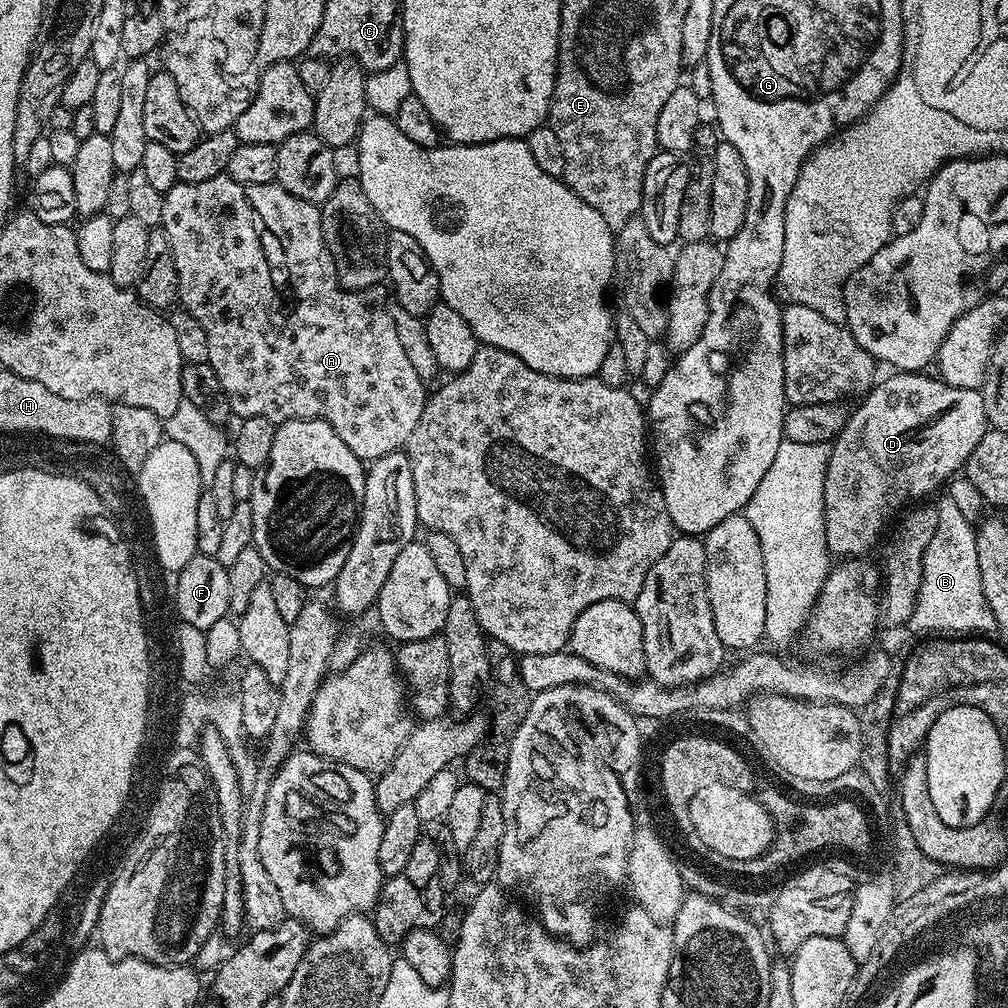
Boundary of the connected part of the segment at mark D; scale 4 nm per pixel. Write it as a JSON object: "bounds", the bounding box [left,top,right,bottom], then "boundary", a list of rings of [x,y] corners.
{"bounds":[824,371,989,558],"boundary":[[[897,371],[895,374],[896,376],[888,376],[879,381],[871,390],[866,393],[866,395],[859,401],[860,404],[855,409],[854,407],[851,409],[848,421],[844,424],[844,429],[836,435],[836,439],[832,441],[832,453],[830,454],[830,458],[828,459],[828,465],[826,466],[826,482],[824,483],[824,521],[826,522],[826,542],[828,543],[828,550],[829,553],[833,557],[836,558],[860,558],[863,557],[865,554],[868,554],[868,551],[871,550],[872,547],[876,544],[876,539],[880,536],[880,531],[884,528],[884,523],[887,522],[888,516],[892,516],[895,514],[896,511],[899,513],[901,509],[905,506],[911,505],[913,502],[919,501],[921,498],[928,498],[932,491],[935,490],[936,487],[947,485],[948,481],[952,479],[953,476],[957,475],[963,469],[964,463],[970,458],[970,454],[974,450],[974,446],[978,446],[978,442],[982,442],[982,438],[984,437],[986,429],[989,427],[988,419],[986,418],[986,410],[984,409],[984,394],[983,391],[977,390],[975,388],[963,388],[962,386],[950,386],[947,384],[945,380],[937,378],[935,375],[932,376],[924,376],[928,374],[921,374],[920,372],[902,372]]]}

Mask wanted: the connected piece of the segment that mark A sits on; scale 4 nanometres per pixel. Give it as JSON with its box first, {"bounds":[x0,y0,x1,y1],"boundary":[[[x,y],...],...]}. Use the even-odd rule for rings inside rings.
{"bounds":[162,174,426,462],"boundary":[[[226,174],[218,178],[210,178],[206,182],[177,182],[169,192],[164,193],[164,209],[162,210],[162,235],[170,242],[170,250],[174,250],[174,266],[178,270],[178,286],[180,287],[179,303],[183,311],[190,315],[206,330],[206,338],[210,346],[210,354],[206,363],[218,374],[218,382],[222,382],[222,390],[226,390],[226,398],[230,398],[232,415],[236,418],[266,418],[274,425],[281,425],[285,420],[324,420],[354,450],[354,454],[361,462],[371,462],[382,458],[391,452],[399,452],[407,445],[410,434],[414,426],[418,426],[418,418],[422,418],[422,410],[426,399],[425,381],[414,374],[414,365],[406,359],[406,353],[402,351],[402,346],[398,343],[398,333],[394,330],[392,312],[384,305],[384,288],[377,286],[367,288],[361,292],[351,292],[341,286],[337,278],[336,267],[334,266],[331,252],[324,244],[324,234],[322,232],[320,211],[315,204],[294,198],[285,188],[273,182],[271,184],[250,184],[250,196],[252,202],[248,204],[248,184],[234,182]],[[252,204],[256,212],[262,212],[266,222],[286,222],[286,238],[294,242],[304,242],[308,244],[312,252],[312,266],[308,266],[308,278],[304,276],[304,282],[296,280],[296,294],[298,294],[298,304],[276,304],[274,302],[274,292],[270,286],[270,278],[266,268],[252,268]]]}

